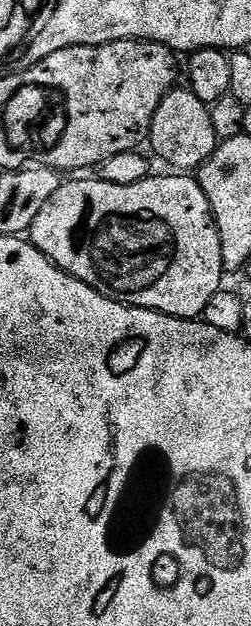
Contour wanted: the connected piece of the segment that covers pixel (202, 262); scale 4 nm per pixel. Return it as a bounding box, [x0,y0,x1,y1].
[29,172,223,319]

